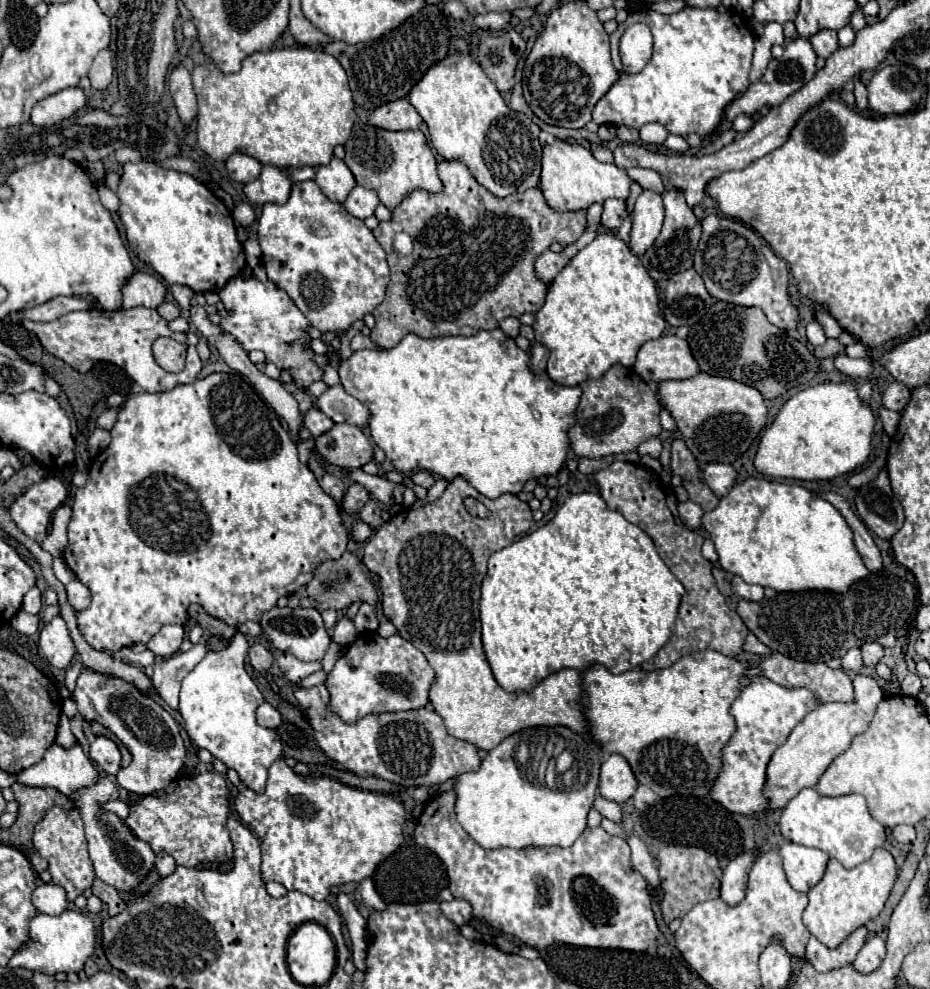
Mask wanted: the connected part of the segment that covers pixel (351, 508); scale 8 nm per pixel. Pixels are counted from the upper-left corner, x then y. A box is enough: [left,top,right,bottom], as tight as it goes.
[338,483,370,515]

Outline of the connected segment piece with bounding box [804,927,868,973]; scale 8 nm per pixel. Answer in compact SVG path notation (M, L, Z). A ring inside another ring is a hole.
M860 927L838 949L828 949L816 937L810 937L804 959L810 961L814 965L814 969L820 971L820 973L840 969L840 967L850 965L854 961L856 953L862 949L862 945L866 941L866 935L868 935L868 929Z

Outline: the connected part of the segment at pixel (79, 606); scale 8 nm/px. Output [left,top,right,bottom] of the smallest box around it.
[66,579,90,611]

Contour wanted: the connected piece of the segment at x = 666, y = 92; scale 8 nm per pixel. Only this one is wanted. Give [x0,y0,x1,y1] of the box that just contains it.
[592,5,754,137]

